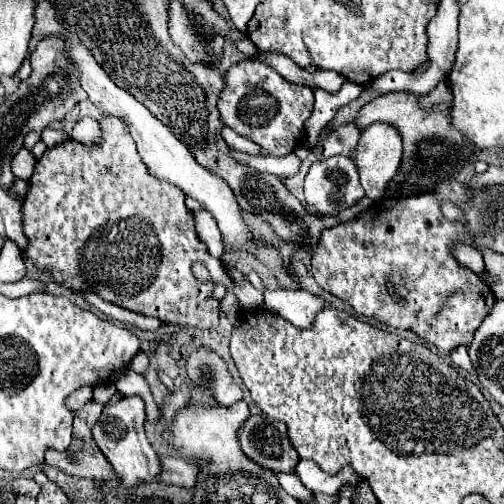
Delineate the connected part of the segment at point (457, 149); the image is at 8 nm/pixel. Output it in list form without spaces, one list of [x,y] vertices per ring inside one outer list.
[[[398,91],[398,93],[380,95],[380,97],[372,99],[368,105],[364,105],[360,109],[360,115],[356,117],[356,123],[358,123],[360,129],[364,129],[364,127],[368,127],[376,121],[396,125],[400,135],[402,135],[402,141],[404,141],[404,155],[402,155],[400,171],[406,171],[412,177],[412,181],[406,183],[406,185],[412,185],[412,187],[426,191],[426,193],[436,193],[438,183],[454,179],[456,173],[474,155],[472,141],[466,141],[464,135],[452,125],[450,111],[452,111],[452,107],[448,103],[440,103],[434,109],[426,111],[420,105],[418,95]]]

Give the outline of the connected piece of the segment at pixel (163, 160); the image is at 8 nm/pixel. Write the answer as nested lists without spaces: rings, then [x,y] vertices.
[[[62,31],[62,35],[66,37],[68,53],[70,53],[72,63],[80,69],[80,85],[82,85],[82,89],[88,93],[90,101],[94,105],[98,105],[106,115],[120,115],[120,117],[124,117],[124,121],[128,121],[128,129],[130,129],[130,133],[132,133],[132,137],[136,141],[138,155],[142,157],[144,165],[148,167],[148,173],[152,177],[164,179],[164,181],[180,187],[186,195],[198,199],[214,215],[214,219],[218,221],[218,227],[222,231],[224,241],[228,245],[232,245],[234,249],[238,249],[242,253],[250,253],[256,259],[260,259],[264,265],[268,265],[268,269],[276,275],[278,285],[282,289],[300,289],[300,285],[294,281],[294,277],[288,275],[280,251],[274,245],[266,245],[264,241],[256,241],[248,233],[248,225],[242,219],[242,209],[240,209],[230,185],[222,177],[212,173],[208,167],[200,165],[194,159],[194,155],[190,153],[190,149],[162,121],[158,121],[140,101],[136,101],[130,93],[120,89],[118,85],[114,85],[112,79],[104,73],[104,69],[100,69],[100,65],[96,65],[92,53],[88,53],[88,49],[84,49],[84,45],[80,45],[80,41],[72,39],[68,31]]]

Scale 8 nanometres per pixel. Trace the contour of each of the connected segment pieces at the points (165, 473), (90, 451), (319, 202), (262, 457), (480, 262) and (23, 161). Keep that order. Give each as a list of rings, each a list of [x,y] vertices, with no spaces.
[[[162,455],[160,465],[162,465],[162,471],[158,475],[158,481],[162,481],[164,485],[178,485],[178,487],[184,487],[184,489],[194,487],[196,473],[198,473],[196,465],[184,461],[178,455],[172,455],[172,457]]]
[[[94,399],[88,401],[82,409],[78,409],[76,415],[74,415],[74,437],[72,437],[70,447],[68,447],[64,453],[60,453],[60,451],[48,451],[48,453],[46,453],[46,463],[48,463],[48,465],[54,465],[54,467],[58,467],[60,471],[64,471],[64,473],[68,473],[68,475],[74,475],[74,477],[84,477],[84,479],[94,479],[94,481],[100,479],[102,487],[104,487],[106,491],[112,491],[114,487],[120,485],[120,483],[116,483],[116,481],[120,481],[120,479],[118,479],[118,475],[112,471],[112,465],[108,465],[108,459],[100,453],[100,449],[96,449],[96,443],[92,441],[92,431],[90,431],[92,423],[98,419],[100,413],[102,413],[102,405],[96,403]]]
[[[334,155],[330,159],[312,163],[306,175],[304,193],[306,193],[308,211],[320,213],[320,215],[338,215],[342,209],[352,207],[356,201],[364,197],[364,189],[358,177],[358,167],[350,157],[344,157],[344,155]]]
[[[254,415],[240,429],[240,443],[248,457],[276,473],[294,473],[300,457],[290,445],[288,429],[282,421]]]
[[[458,243],[456,245],[456,251],[454,251],[454,257],[468,269],[472,269],[476,275],[482,275],[484,273],[484,259],[482,259],[482,253],[474,247],[468,247],[466,243]]]
[[[22,147],[22,149],[16,153],[16,157],[12,159],[12,171],[16,173],[16,177],[20,177],[20,179],[24,179],[24,181],[30,179],[32,171],[34,171],[34,165],[36,165],[34,155],[32,155],[28,149],[24,149],[24,147]]]

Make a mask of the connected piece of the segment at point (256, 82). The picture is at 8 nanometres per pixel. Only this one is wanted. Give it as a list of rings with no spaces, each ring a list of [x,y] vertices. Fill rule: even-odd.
[[[256,57],[234,63],[226,71],[224,83],[226,87],[218,97],[222,123],[260,145],[262,155],[288,155],[296,149],[296,145],[304,145],[304,123],[314,109],[314,91],[308,85],[286,81]]]

